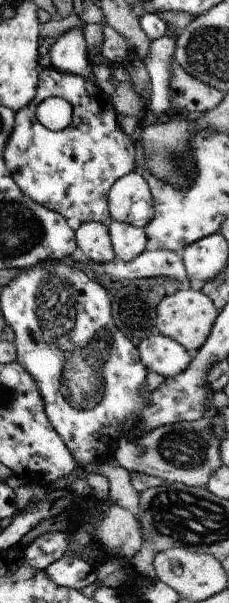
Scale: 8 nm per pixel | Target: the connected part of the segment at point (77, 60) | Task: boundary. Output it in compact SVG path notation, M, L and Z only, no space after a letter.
M84 23L57 37L49 51L51 66L64 74L76 74L92 80L94 79L93 65L86 56L87 46L82 26Z

